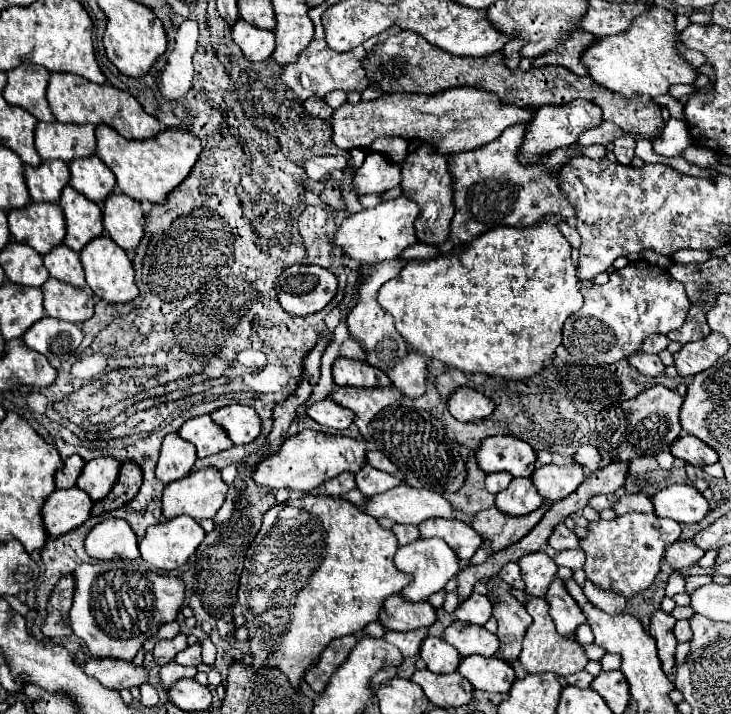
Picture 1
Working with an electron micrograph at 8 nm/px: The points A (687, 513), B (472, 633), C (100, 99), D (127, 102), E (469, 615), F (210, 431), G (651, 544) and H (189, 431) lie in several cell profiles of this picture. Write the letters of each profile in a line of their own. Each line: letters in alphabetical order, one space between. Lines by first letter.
A
B
C D
E
F H
G

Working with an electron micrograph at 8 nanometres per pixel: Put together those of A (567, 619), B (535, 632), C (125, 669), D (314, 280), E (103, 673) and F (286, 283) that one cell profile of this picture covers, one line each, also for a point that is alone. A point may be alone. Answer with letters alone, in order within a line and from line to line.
A
B
C E
D F

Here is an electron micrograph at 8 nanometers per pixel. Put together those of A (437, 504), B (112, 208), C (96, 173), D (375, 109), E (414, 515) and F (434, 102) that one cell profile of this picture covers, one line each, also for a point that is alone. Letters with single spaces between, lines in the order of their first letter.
A E
B
C
D F

